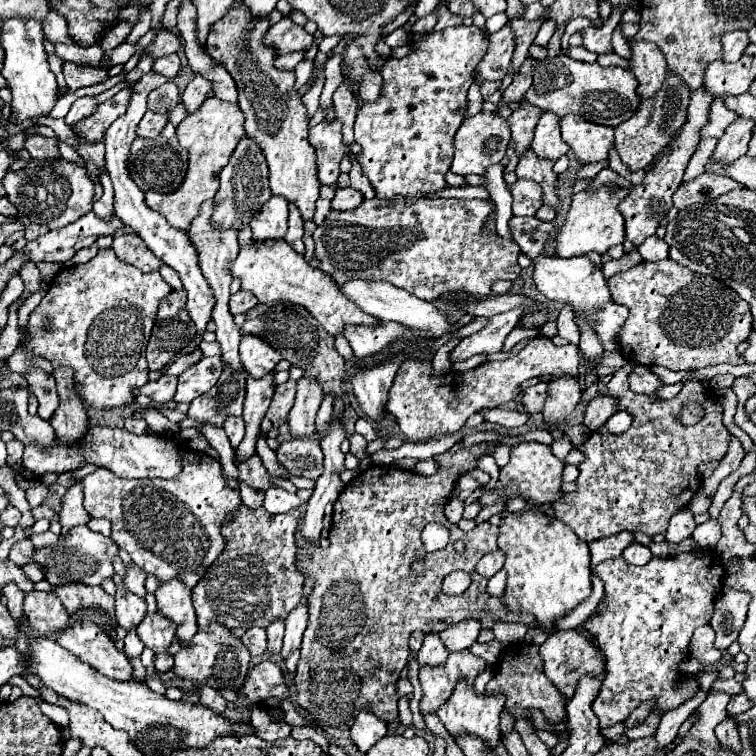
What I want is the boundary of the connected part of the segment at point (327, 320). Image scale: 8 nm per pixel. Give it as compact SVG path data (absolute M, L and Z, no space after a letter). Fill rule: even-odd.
M264 241L252 243L250 247L242 247L238 257L232 261L230 271L234 277L242 279L242 289L252 291L260 303L268 301L290 301L308 309L308 313L322 323L322 327L338 337L344 333L346 325L378 325L380 321L368 313L364 313L354 301L350 301L342 289L322 273L320 269L312 269L306 265L304 257L292 251L286 241Z

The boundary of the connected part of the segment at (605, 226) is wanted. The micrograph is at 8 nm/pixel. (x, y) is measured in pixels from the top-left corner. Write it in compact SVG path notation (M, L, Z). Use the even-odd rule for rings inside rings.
M608 185L598 191L580 191L572 197L572 205L568 209L566 221L554 233L554 257L574 257L574 255L588 255L600 253L604 255L610 247L624 243L624 219L618 213L618 203L628 195L626 189L610 195Z

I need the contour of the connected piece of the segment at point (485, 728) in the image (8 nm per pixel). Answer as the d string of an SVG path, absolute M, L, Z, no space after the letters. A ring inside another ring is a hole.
M456 685L452 697L438 709L438 717L452 735L480 737L488 749L500 745L500 713L504 709L504 697L500 695L476 695L472 685Z

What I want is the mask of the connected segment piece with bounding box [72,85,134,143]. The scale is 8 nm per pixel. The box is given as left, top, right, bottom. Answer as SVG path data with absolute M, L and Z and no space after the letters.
M126 85L122 91L116 93L116 97L100 103L96 107L96 111L92 115L88 115L88 119L82 119L78 123L74 123L74 131L78 133L78 137L82 137L88 143L98 143L104 139L106 129L120 117L126 113L126 107L130 103L134 87Z

